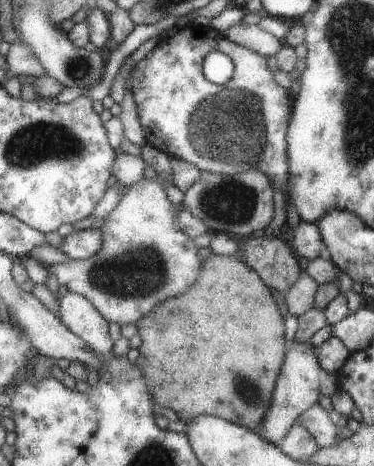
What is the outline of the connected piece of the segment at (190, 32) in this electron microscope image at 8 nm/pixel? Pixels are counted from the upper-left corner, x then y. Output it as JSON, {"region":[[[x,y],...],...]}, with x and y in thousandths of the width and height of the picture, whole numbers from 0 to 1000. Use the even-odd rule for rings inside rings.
{"region":[[[513,49],[487,62],[476,62],[471,71],[447,82],[433,82],[428,90],[364,139],[350,148],[350,159],[340,170],[340,189],[353,200],[353,212],[364,221],[372,258],[377,260],[380,273],[388,285],[388,307],[406,313],[409,318],[425,320],[452,333],[457,339],[487,341],[487,345],[503,345],[529,358],[535,369],[540,365],[556,365],[559,369],[586,371],[596,378],[615,380],[634,373],[642,365],[676,358],[690,361],[706,369],[719,384],[727,384],[738,397],[754,408],[757,414],[767,414],[773,403],[773,363],[770,363],[770,335],[767,335],[767,307],[765,288],[767,273],[778,249],[781,210],[775,208],[775,195],[765,189],[751,187],[733,172],[733,155],[717,146],[711,137],[711,120],[676,112],[650,97],[626,92],[618,84],[610,84],[602,75],[594,75],[583,64],[561,58],[535,58]],[[572,107],[604,116],[623,135],[623,159],[604,178],[594,182],[559,176],[540,157],[540,131],[545,124]]]}

